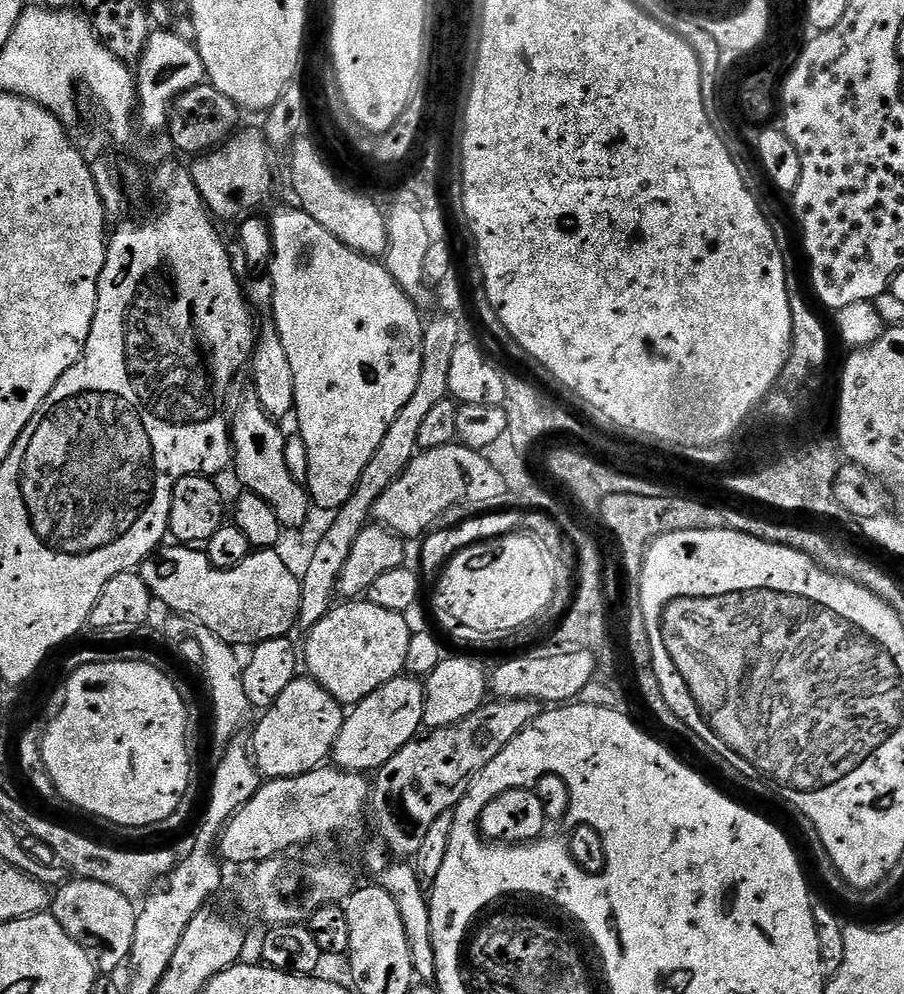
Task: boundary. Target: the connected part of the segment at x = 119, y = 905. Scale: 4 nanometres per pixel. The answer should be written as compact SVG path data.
M79 878L65 880L55 889L50 900L50 915L66 934L70 934L70 938L94 954L99 971L104 974L115 973L115 968L119 964L121 967L132 953L137 911L133 897L122 894L114 886Z

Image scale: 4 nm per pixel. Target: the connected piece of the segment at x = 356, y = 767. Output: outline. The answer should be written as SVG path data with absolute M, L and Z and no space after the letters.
M401 674L374 690L374 694L370 694L345 715L331 759L349 772L371 773L390 762L390 758L394 758L402 746L415 740L423 723L424 684L417 677Z

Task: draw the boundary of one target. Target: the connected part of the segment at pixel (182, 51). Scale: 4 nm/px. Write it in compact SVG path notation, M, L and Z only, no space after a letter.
M153 29L148 36L140 59L136 62L134 70L136 92L137 92L137 117L139 123L144 127L158 132L167 127L168 112L172 101L176 100L182 93L205 81L205 64L202 62L201 54L195 45L172 32Z

